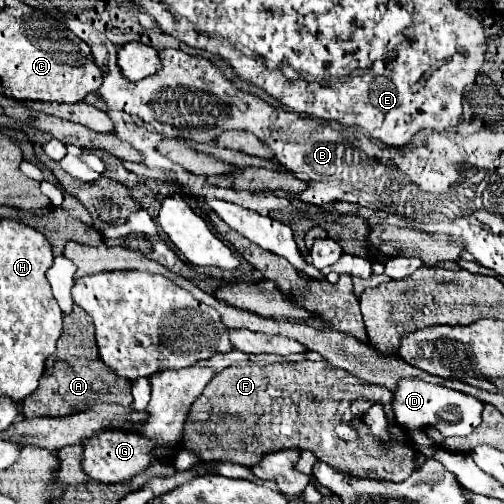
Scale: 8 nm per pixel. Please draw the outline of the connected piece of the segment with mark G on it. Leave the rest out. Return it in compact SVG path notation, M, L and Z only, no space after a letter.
M193 365L179 371L161 371L151 379L151 401L145 409L147 419L143 423L131 423L129 427L107 429L81 441L81 467L87 477L101 483L121 483L137 477L155 461L173 463L177 449L185 437L185 421L191 405L203 393L205 385L213 377L213 369Z

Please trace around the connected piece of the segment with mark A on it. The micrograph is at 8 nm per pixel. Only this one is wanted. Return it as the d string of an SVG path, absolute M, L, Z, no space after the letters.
M75 305L73 313L63 315L63 333L57 341L57 351L53 359L51 357L47 359L39 387L23 401L21 413L25 419L43 417L43 415L65 417L65 415L87 411L97 403L117 403L129 407L133 403L131 381L115 377L111 369L107 369L105 363L99 359L93 321L83 309Z

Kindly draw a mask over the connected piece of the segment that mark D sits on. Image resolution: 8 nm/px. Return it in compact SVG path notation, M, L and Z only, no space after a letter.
M403 379L397 383L397 389L393 391L391 409L395 413L395 421L405 431L413 431L425 425L437 427L445 437L455 435L467 435L481 423L481 411L485 403L477 397L471 397L463 391L455 391L443 385L433 385L423 379Z

